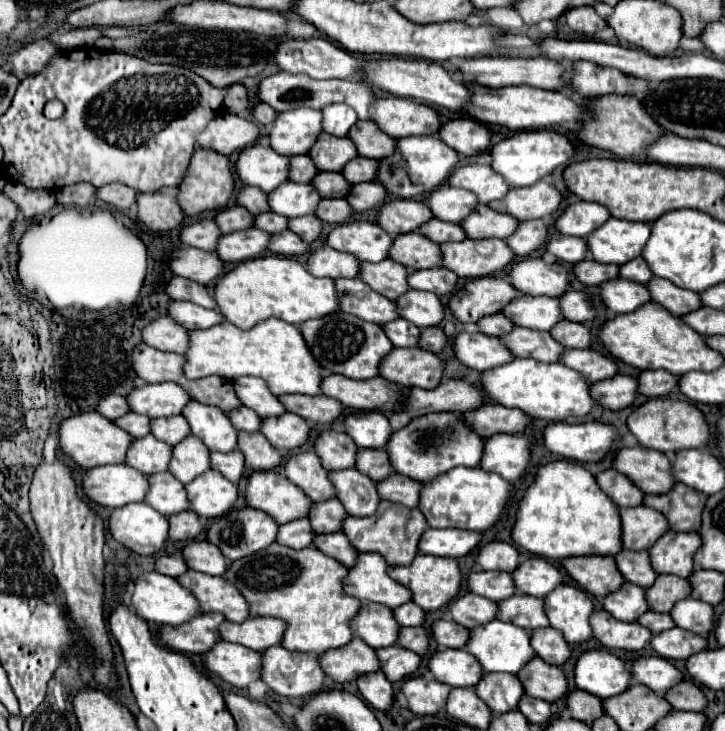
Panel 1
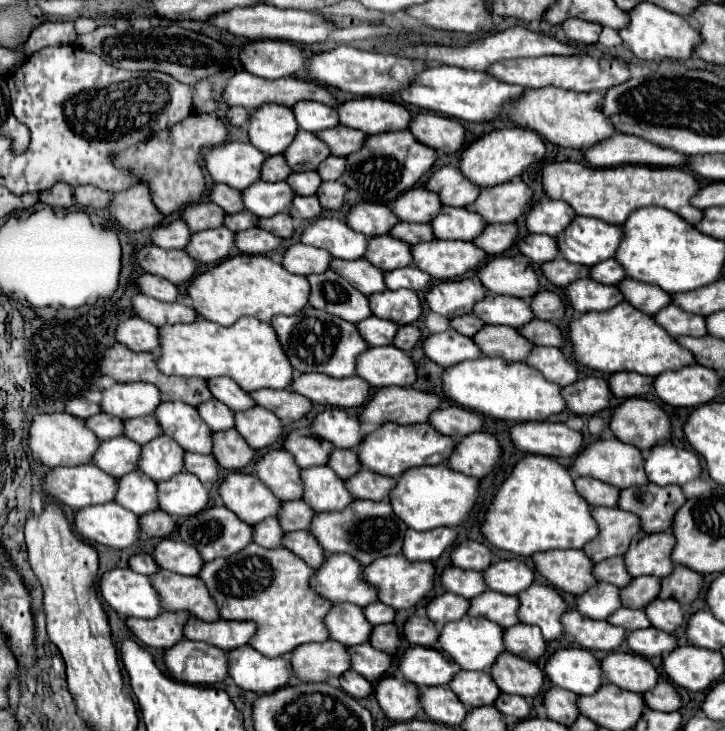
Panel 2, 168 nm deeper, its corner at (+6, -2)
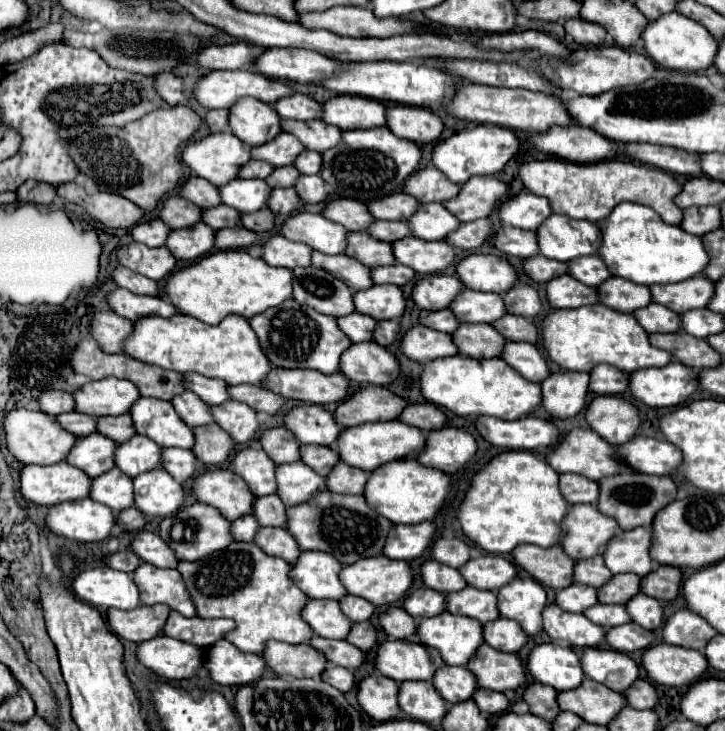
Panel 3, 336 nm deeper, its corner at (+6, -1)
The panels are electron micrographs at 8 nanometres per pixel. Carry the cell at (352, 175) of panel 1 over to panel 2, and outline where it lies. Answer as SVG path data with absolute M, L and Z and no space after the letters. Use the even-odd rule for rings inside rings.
M329 156L321 166L317 166L317 174L321 180L339 180L341 174L345 172L345 158Z

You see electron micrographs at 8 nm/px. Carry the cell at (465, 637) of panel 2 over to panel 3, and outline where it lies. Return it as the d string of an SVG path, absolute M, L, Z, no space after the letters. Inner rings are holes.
M451 613L421 619L417 637L425 647L439 649L445 665L461 667L465 667L485 643L483 625L477 623L477 619Z

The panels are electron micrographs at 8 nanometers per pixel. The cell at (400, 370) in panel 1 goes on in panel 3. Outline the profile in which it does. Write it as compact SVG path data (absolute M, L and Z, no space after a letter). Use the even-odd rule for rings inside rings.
M375 341L353 343L345 355L341 355L341 373L357 383L391 385L399 373L401 365L397 357Z

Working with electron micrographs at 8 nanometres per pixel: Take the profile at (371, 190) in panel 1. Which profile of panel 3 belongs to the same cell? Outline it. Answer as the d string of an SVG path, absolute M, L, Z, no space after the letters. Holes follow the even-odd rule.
M301 175L297 185L297 195L305 201L305 203L325 203L327 201L327 189L325 189L325 181L321 179L321 175Z

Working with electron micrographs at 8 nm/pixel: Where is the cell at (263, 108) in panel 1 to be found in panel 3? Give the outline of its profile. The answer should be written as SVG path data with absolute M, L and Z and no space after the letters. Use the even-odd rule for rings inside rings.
M213 109L205 117L211 131L223 131L229 127L229 109Z

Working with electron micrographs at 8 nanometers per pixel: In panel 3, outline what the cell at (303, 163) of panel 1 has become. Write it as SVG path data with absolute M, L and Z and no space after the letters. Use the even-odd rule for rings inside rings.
M251 161L249 165L243 167L241 177L249 177L249 179L267 179L271 173L275 171L275 167L267 161Z

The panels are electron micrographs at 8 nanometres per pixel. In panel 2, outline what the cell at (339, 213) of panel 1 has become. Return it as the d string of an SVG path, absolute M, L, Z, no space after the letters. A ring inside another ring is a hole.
M295 196L293 198L293 208L289 208L289 214L293 218L305 218L305 220L313 220L321 214L323 206L319 204L317 196Z

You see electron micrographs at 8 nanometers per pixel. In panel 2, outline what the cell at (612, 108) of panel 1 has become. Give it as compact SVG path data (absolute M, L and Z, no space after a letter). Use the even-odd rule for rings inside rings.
M553 86L539 88L539 90L529 88L529 92L525 92L525 100L521 100L521 104L517 104L513 112L509 112L509 118L521 128L535 130L551 144L565 146L565 148L589 148L595 142L601 142L615 132L611 122L603 116L601 104L603 104L601 92L579 94Z

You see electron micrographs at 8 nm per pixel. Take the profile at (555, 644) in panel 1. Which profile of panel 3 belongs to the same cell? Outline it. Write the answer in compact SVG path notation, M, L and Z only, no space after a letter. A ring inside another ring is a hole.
M499 617L493 623L485 623L485 643L499 651L517 653L523 645L527 645L527 641L529 637L525 635L517 621Z

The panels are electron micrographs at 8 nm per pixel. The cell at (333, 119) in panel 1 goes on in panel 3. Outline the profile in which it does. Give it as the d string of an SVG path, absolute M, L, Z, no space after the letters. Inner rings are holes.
M295 93L289 99L281 99L279 103L275 103L275 111L283 119L311 121L311 119L321 119L323 107L315 99L311 99L311 97L303 95L303 93Z

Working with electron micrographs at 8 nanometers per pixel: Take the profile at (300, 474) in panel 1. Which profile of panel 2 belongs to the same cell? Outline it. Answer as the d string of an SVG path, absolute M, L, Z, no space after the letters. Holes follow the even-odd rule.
M273 448L255 460L253 472L257 478L279 498L279 500L299 500L303 494L303 484L299 476L299 466L293 462L289 452Z

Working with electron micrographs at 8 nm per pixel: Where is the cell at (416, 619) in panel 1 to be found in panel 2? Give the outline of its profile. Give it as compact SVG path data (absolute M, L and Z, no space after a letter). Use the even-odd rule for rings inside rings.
M381 602L367 604L367 606L363 608L363 612L365 612L365 618L367 618L373 626L385 624L385 622L393 622L393 616L395 616L395 610L389 608L389 606L385 606L385 604L381 604Z

